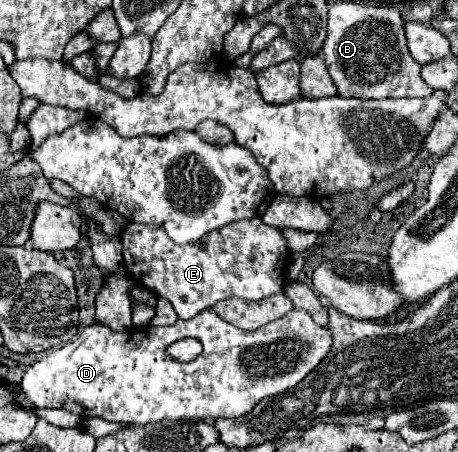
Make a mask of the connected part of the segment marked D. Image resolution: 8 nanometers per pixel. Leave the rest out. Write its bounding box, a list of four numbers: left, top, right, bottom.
[22,308,332,424]

